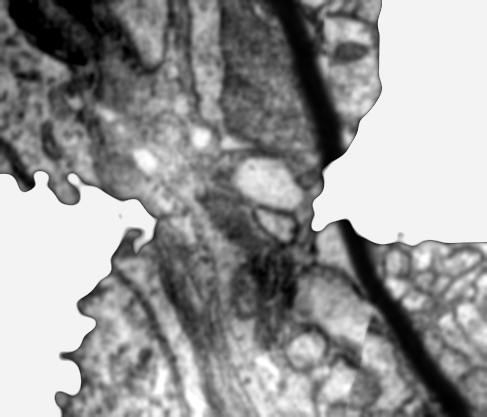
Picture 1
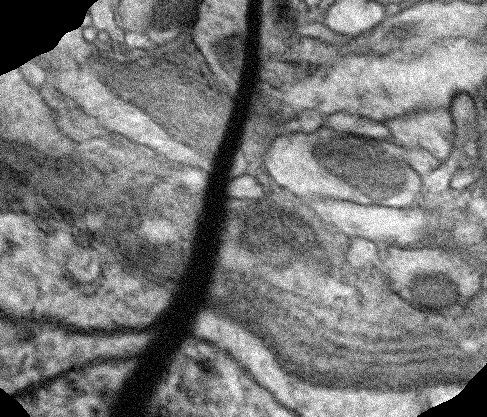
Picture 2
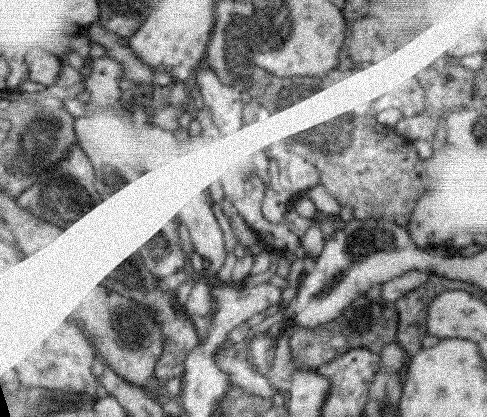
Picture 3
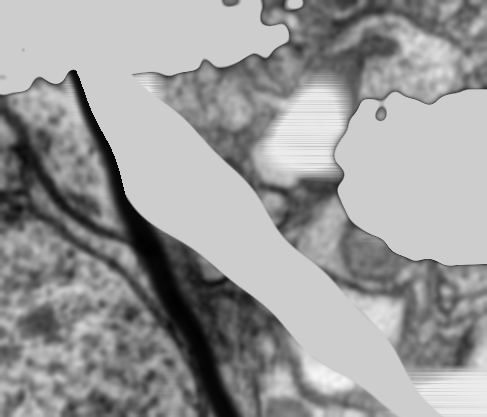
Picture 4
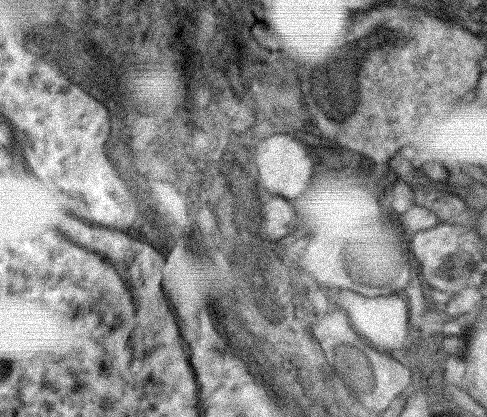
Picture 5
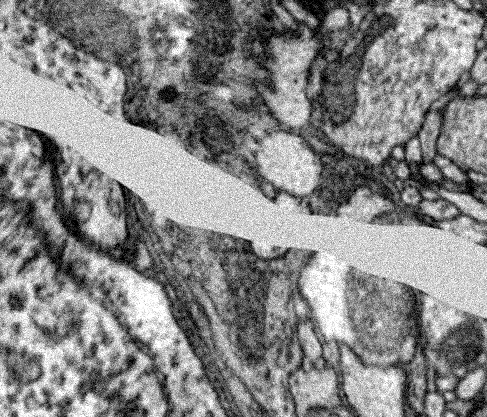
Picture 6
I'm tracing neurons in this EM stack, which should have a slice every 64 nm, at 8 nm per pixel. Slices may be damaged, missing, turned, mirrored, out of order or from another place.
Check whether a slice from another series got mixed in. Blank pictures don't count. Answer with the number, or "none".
3

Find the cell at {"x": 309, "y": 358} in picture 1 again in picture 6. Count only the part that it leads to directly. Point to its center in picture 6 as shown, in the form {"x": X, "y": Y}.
{"x": 310, "y": 344}

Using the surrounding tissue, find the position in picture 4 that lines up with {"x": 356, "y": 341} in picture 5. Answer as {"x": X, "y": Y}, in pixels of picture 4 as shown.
{"x": 300, "y": 395}

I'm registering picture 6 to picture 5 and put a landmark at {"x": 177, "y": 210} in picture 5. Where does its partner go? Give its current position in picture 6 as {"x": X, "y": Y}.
{"x": 160, "y": 222}

